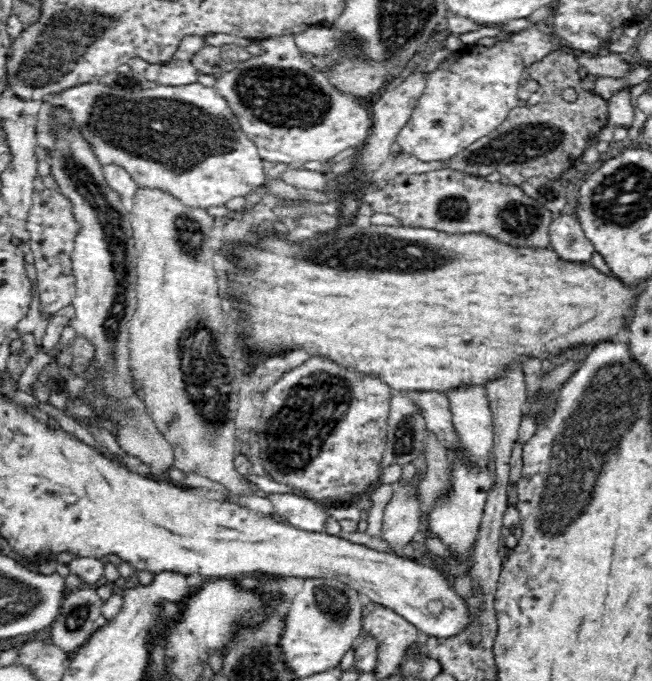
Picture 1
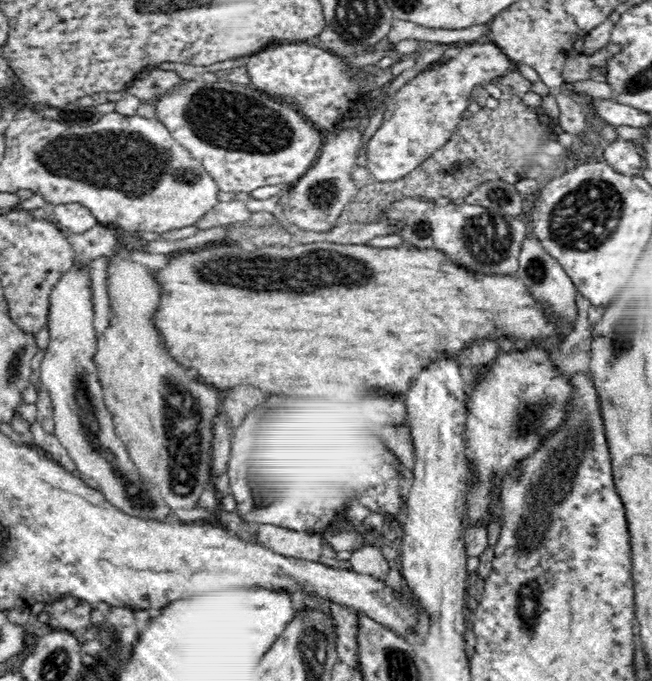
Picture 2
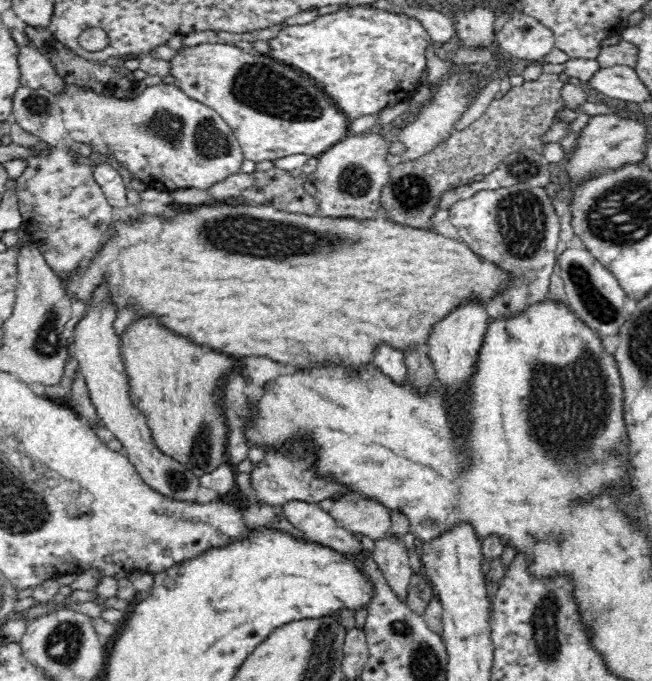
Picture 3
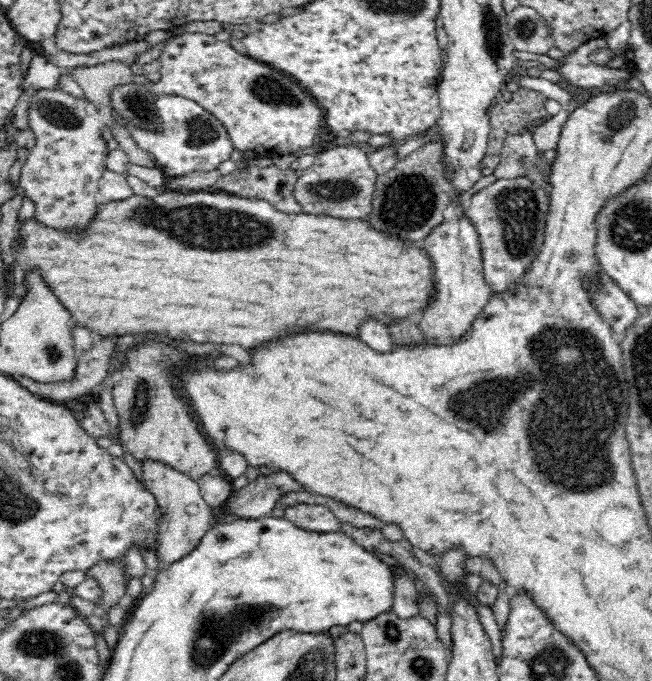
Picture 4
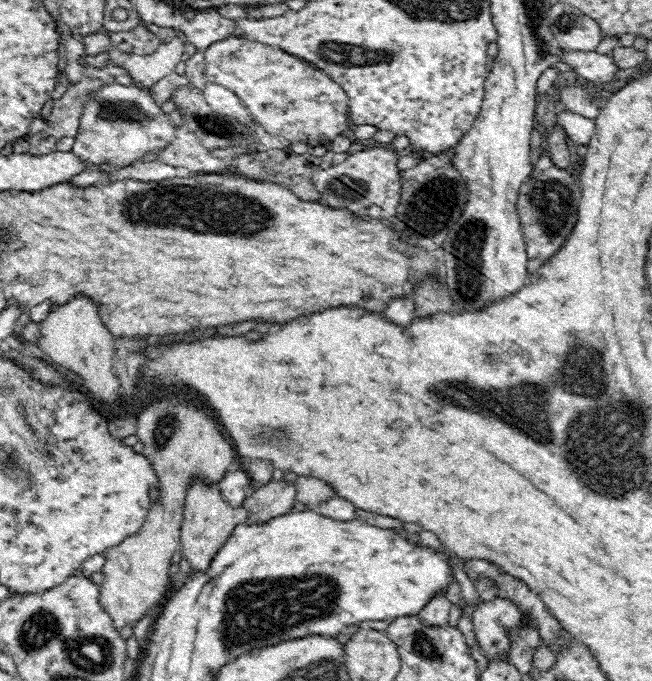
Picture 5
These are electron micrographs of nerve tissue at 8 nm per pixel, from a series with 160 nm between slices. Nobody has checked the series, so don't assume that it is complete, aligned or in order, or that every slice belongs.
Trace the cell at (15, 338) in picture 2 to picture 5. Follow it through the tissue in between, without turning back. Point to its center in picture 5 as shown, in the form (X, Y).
(74, 335)

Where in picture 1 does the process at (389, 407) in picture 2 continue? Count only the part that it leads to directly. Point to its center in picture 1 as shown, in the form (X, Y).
(435, 406)

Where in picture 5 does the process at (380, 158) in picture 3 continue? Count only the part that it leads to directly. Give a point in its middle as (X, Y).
(369, 184)

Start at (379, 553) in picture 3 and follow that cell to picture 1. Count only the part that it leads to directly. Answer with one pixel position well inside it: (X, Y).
(402, 519)

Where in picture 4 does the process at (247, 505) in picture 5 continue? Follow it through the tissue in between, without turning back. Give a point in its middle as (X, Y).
(258, 500)

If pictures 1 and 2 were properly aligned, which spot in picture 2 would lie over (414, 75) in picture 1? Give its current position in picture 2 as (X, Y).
(372, 97)

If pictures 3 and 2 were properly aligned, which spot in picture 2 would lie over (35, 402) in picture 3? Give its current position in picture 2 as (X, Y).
(8, 440)

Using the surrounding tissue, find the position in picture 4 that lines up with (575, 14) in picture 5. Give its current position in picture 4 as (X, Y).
(531, 13)

